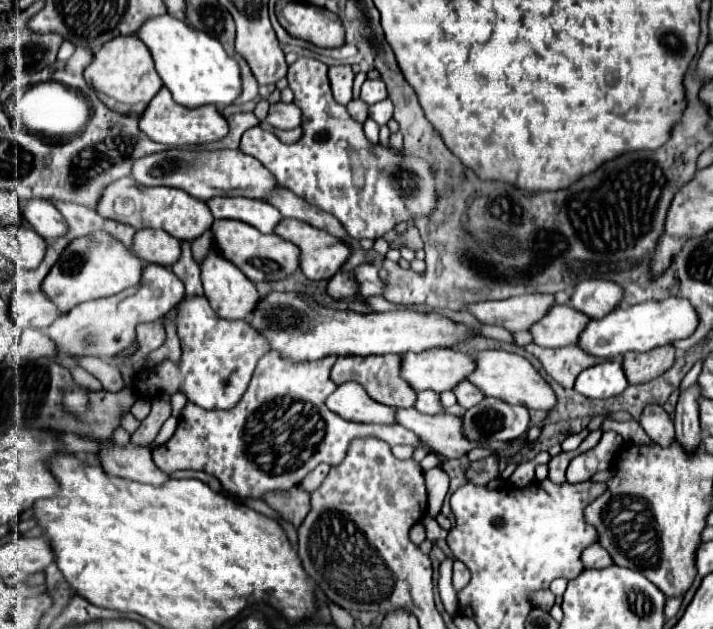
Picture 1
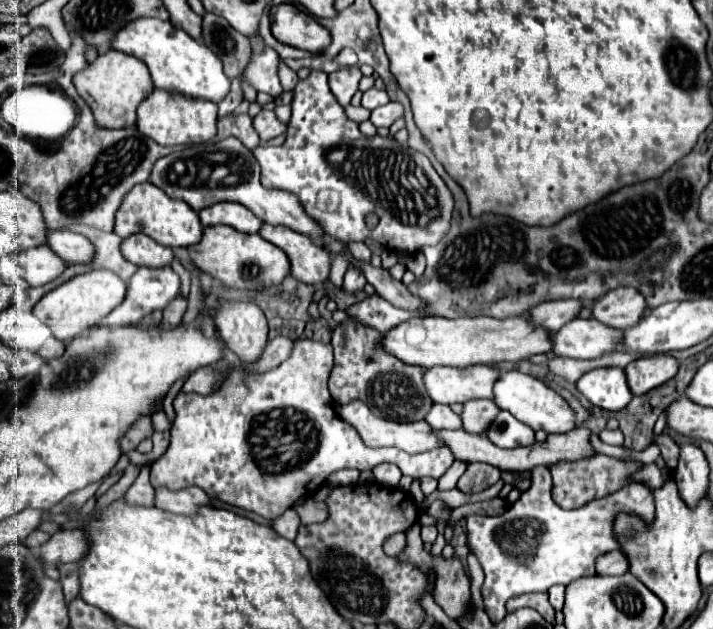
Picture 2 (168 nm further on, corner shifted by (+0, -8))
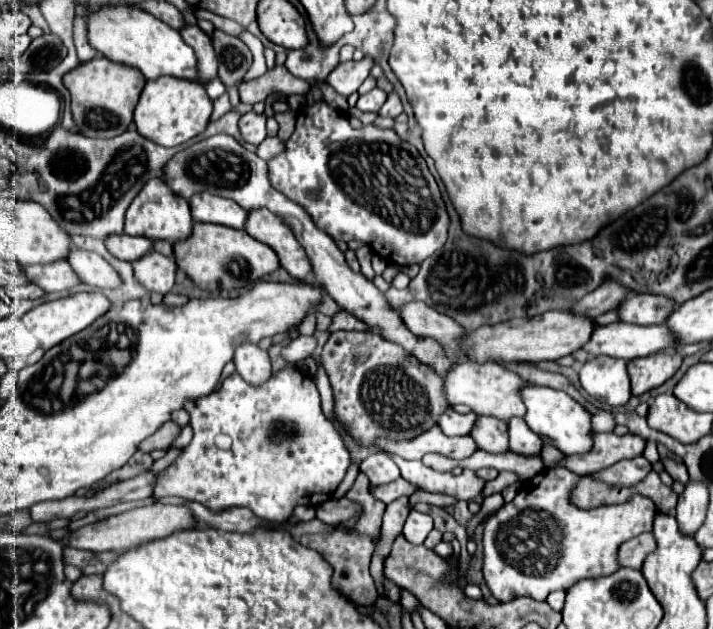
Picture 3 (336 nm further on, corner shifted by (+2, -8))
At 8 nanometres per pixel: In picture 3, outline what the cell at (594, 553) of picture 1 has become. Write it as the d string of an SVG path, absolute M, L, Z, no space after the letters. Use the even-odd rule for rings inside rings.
M642 533L634 539L628 539L618 553L620 565L622 567L632 567L632 569L640 569L644 559L648 557L648 553L652 553L656 549L656 539L652 533Z

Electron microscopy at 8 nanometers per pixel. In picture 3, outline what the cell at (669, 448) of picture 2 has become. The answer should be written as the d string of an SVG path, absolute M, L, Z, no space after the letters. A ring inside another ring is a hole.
M662 459L662 463L664 463L666 471L670 473L670 477L672 477L674 481L678 481L678 483L682 483L682 485L688 483L688 471L686 471L686 467L684 467L682 463L678 463L678 461L674 461L674 459Z

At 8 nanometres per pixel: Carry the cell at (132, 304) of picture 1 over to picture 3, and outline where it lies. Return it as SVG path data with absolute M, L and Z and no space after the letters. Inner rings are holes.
M150 251L138 261L132 263L136 279L148 289L148 291L158 291L158 293L168 293L174 285L174 275L176 275L176 263L170 257L160 255L158 251Z

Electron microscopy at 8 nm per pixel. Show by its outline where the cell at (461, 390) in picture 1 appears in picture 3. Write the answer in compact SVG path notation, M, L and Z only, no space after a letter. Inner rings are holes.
M478 417L476 429L470 433L478 443L478 449L488 453L506 453L508 447L508 425L496 417Z

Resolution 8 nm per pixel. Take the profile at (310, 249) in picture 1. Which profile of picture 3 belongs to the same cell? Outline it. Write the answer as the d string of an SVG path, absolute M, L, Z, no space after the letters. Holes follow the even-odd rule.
M266 207L252 209L252 211L248 211L244 229L254 239L270 245L276 251L280 265L294 279L298 279L298 281L308 279L306 275L312 273L312 265L302 249L302 245L296 241L292 229L282 221L282 217L270 213Z

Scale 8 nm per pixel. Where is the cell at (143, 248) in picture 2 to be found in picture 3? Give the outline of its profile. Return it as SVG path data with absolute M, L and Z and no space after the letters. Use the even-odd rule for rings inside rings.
M120 233L120 235L110 235L106 237L106 249L122 259L122 261L128 261L128 263L134 263L138 257L144 257L144 253L152 251L152 241L146 239L146 237L132 237L132 235L126 235L126 233Z

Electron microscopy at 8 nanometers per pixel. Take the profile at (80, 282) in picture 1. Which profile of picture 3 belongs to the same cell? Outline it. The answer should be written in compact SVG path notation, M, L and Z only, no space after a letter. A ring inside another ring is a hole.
M76 293L76 295L64 297L64 299L48 301L48 303L34 307L32 311L28 311L24 315L24 323L36 335L40 347L50 349L50 347L58 345L60 341L64 341L64 339L80 333L82 329L86 329L92 321L102 317L102 313L106 313L106 309L110 309L110 301L102 293Z

